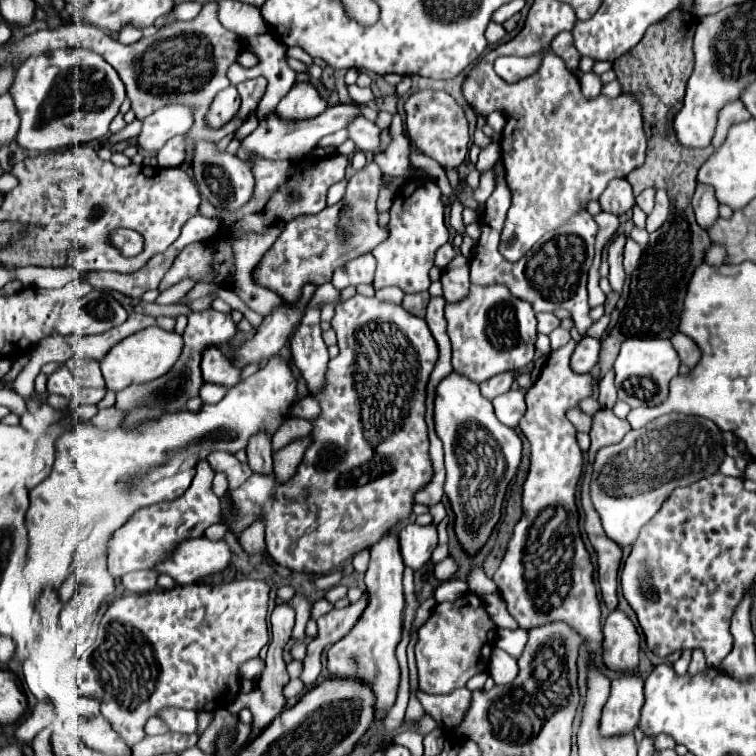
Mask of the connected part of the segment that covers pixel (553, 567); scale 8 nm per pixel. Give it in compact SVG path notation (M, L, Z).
M571 339L561 349L553 351L539 379L526 392L527 409L519 427L531 445L531 467L523 485L523 517L513 529L513 537L493 581L519 627L531 629L549 621L565 621L589 641L589 651L595 651L601 647L603 637L593 579L595 565L581 539L579 511L575 505L575 489L583 471L583 453L577 443L577 429L565 419L569 407L579 407L581 399L593 395L595 377L591 373L577 375L569 367L575 345L577 343Z

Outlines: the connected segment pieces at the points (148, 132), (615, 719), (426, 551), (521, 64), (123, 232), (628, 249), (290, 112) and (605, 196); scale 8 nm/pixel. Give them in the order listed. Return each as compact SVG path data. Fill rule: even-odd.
M167 105L143 121L143 129L137 137L137 147L149 153L157 153L171 137L185 135L193 125L191 109L185 105Z
M623 675L611 683L611 695L603 707L603 715L599 721L599 731L603 737L627 735L639 723L639 711L643 707L643 679L639 675Z
M409 523L399 531L399 547L407 567L413 571L423 569L429 563L433 549L437 547L437 529L435 525L421 527L417 523Z
M499 57L495 61L495 73L499 77L503 77L505 81L513 83L513 81L519 81L527 75L533 75L535 69L539 65L539 57L529 57L529 59L523 59L523 57Z
M116 229L111 233L111 244L125 257L138 255L143 249L143 237L131 229Z
M627 239L627 245L625 245L625 261L623 261L625 275L631 275L633 273L633 269L637 267L639 257L641 257L641 247L633 239Z
M295 83L279 101L277 115L281 115L281 119L313 119L313 115L321 115L325 107L327 103L319 97L311 83Z
M613 179L607 189L599 197L601 211L613 213L613 215L623 215L635 205L633 189L629 187L627 179Z

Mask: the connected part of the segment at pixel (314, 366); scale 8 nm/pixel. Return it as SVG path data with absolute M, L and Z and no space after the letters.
M319 307L307 309L289 339L291 355L293 355L291 359L295 367L301 371L301 375L305 377L311 393L321 389L325 379L325 367L329 361L327 345L321 339L319 311L321 311Z

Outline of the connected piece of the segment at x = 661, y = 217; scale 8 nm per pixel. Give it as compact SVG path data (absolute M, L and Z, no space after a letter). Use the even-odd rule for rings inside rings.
M661 189L661 191L657 191L657 197L655 197L655 209L647 217L647 231L649 233L657 231L657 227L661 227L665 223L665 219L669 217L669 211L671 211L669 195L667 195L667 191Z

